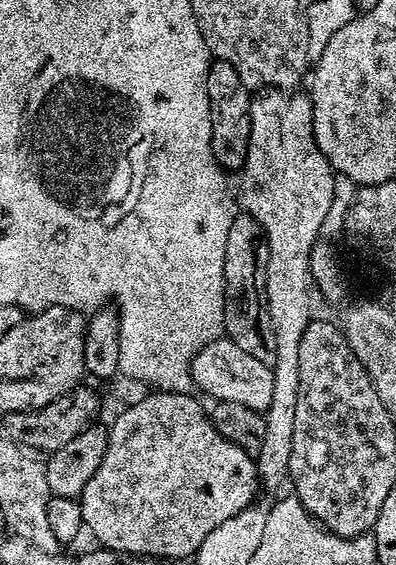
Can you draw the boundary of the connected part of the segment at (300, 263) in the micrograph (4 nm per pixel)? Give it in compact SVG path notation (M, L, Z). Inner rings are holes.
M266 90L263 91L261 94L255 95L250 102L250 141L248 142L248 150L246 151L246 163L242 165L240 169L240 175L242 175L242 196L240 192L240 204L245 211L249 212L252 218L256 218L256 222L260 222L260 226L262 227L262 235L266 238L266 245L268 246L268 270L266 271L266 297L268 298L268 318L272 318L272 335L276 337L276 358L273 362L273 370L274 370L274 377L272 378L272 406L268 406L268 410L266 411L265 418L266 418L266 425L264 426L264 443L260 446L260 450L258 451L256 457L256 463L258 465L258 475L260 477L261 483L263 485L266 484L274 484L277 482L278 479L285 477L288 473L288 458L292 456L292 429L294 423L296 422L296 394L299 393L300 390L300 338L304 338L304 330L309 326L312 313L310 313L310 290L312 292L312 281L310 277L310 268L309 268L309 256L310 252L313 249L314 244L317 244L320 240L320 235L322 233L322 226L324 224L324 214L328 214L328 206L332 204L332 190L334 189L334 178L335 178L335 171L333 168L330 167L330 164L324 158L322 152L318 151L318 147L314 142L314 123L312 122L312 106L310 105L310 97L309 95L302 94L302 96L294 96L298 94L291 94L290 92L279 92L277 90Z

